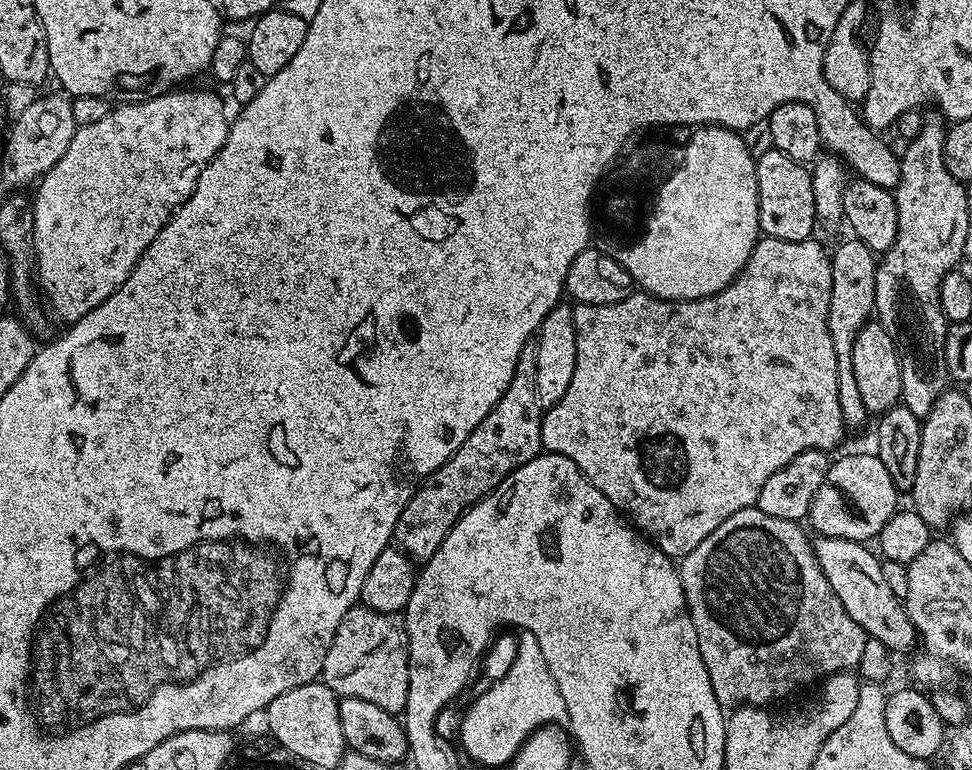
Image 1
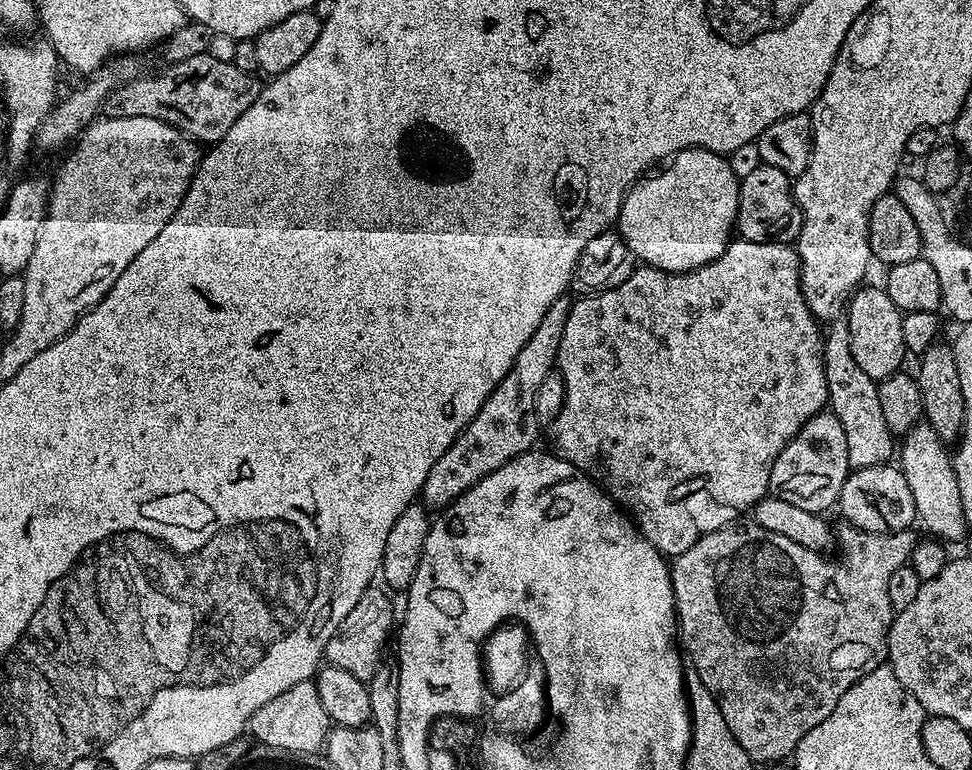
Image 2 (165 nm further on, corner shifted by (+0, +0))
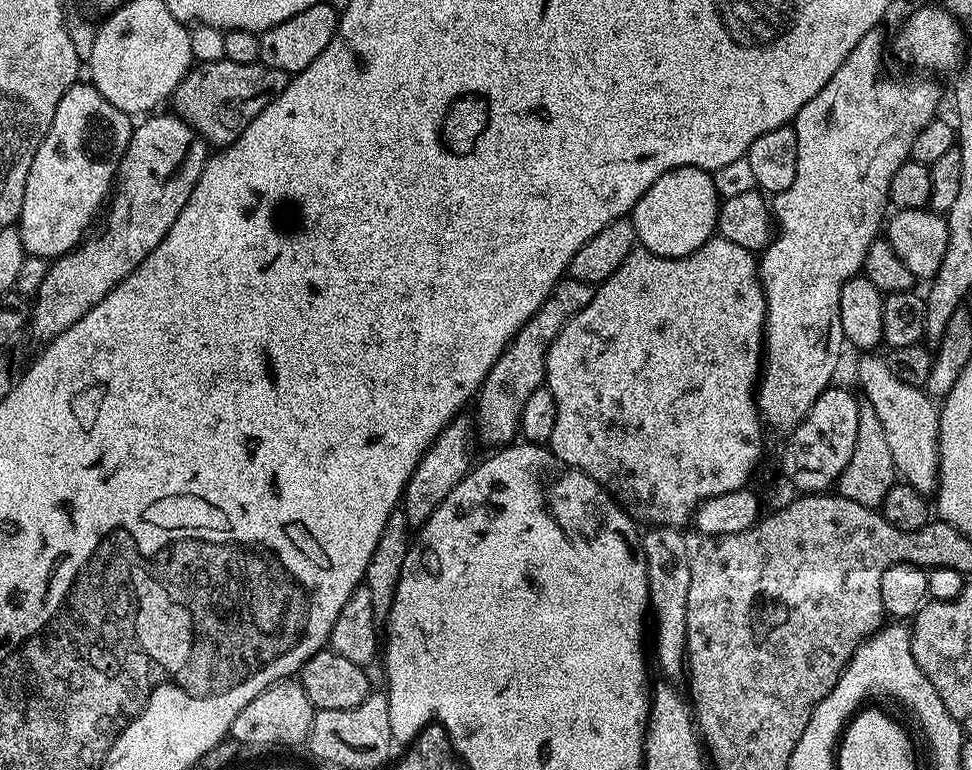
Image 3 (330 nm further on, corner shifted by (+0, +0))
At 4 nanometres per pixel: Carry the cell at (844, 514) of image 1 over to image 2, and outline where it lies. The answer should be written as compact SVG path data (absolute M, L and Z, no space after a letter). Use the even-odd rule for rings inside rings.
M892 462L849 471L840 491L839 508L841 514L856 527L853 529L864 534L877 532L880 538L887 537L889 532L912 528L916 520L910 485L906 483L906 478L900 473L899 467Z

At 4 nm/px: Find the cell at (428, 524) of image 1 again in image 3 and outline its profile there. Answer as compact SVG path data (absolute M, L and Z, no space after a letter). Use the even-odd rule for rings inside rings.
M561 278L554 286L554 290L542 302L542 306L518 330L518 334L508 344L506 351L494 362L488 377L484 379L484 385L480 387L478 399L475 401L477 412L474 415L474 432L488 450L496 450L501 446L507 446L517 439L520 431L520 415L522 406L526 406L526 398L534 394L545 383L544 379L544 359L550 350L550 346L558 338L562 326L590 302L594 288L593 285L573 280L571 278Z

